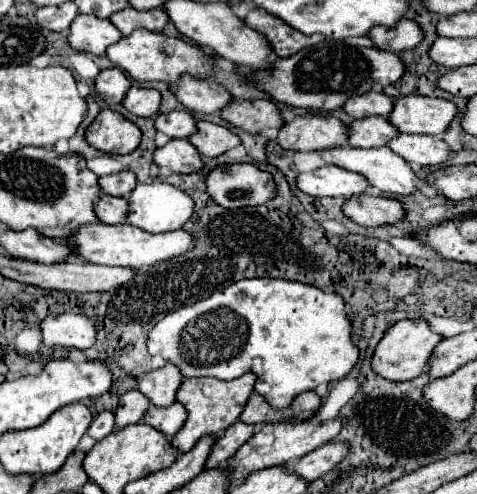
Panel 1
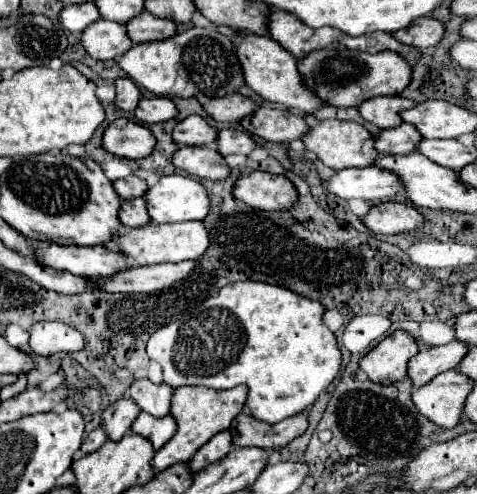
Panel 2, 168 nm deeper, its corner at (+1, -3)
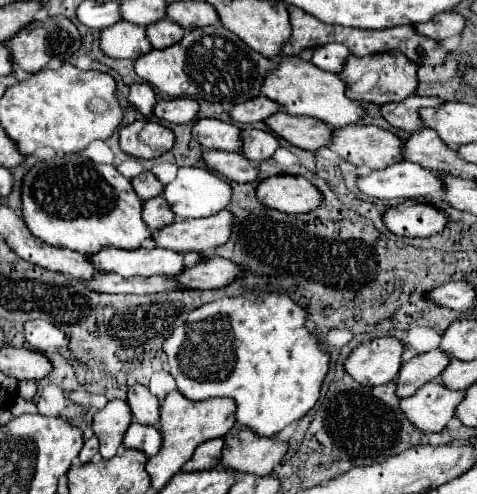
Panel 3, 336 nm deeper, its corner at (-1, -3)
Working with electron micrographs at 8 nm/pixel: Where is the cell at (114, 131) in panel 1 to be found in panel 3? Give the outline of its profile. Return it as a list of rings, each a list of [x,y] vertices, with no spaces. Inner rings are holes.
[[[135,121],[121,129],[119,143],[121,149],[133,157],[153,159],[167,153],[173,147],[175,137],[171,135],[171,129],[157,121]]]

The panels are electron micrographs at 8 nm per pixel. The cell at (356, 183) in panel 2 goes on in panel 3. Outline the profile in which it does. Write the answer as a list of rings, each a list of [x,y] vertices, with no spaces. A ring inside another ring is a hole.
[[[399,161],[379,171],[365,171],[359,175],[357,185],[365,195],[379,199],[419,199],[443,191],[439,173],[411,161]]]

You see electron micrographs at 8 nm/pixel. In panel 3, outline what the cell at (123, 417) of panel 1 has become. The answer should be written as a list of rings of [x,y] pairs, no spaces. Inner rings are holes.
[[[113,399],[109,401],[101,411],[95,413],[93,417],[93,433],[101,443],[101,455],[103,459],[111,459],[121,443],[123,443],[123,435],[127,431],[127,427],[131,425],[133,415],[131,409],[125,401],[121,399]]]

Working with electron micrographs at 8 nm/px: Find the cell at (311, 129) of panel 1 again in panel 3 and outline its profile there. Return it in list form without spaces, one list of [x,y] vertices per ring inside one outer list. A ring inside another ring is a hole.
[[[347,125],[343,129],[335,129],[333,141],[329,145],[331,151],[339,153],[343,159],[347,159],[349,163],[361,167],[371,167],[371,169],[383,169],[389,167],[391,163],[399,163],[403,159],[403,141],[391,133],[385,131],[381,127],[373,127],[373,125]]]

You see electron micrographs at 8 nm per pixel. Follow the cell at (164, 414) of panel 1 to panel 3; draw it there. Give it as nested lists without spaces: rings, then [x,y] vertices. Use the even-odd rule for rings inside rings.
[[[131,423],[123,437],[123,447],[137,449],[143,451],[147,457],[153,457],[161,447],[161,433],[157,427]]]

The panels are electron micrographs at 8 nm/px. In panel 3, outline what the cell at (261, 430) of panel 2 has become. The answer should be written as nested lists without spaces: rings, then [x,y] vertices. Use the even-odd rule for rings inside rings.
[[[235,425],[223,439],[225,449],[221,467],[235,473],[253,473],[257,477],[265,477],[275,465],[281,463],[287,451],[287,443],[275,445],[273,437],[263,439],[239,425]]]

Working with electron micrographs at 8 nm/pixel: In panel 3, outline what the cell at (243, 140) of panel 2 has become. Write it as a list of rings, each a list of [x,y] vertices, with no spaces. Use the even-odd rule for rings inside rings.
[[[245,129],[243,131],[243,149],[241,149],[241,153],[249,161],[259,163],[259,161],[271,159],[277,149],[279,149],[279,141],[273,133],[261,131],[261,129]]]

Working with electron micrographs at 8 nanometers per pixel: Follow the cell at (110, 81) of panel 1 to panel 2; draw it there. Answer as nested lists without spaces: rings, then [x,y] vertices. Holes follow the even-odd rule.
[[[121,77],[121,79],[115,81],[115,87],[117,87],[115,107],[123,109],[123,111],[133,111],[137,107],[139,97],[141,97],[141,91],[137,89],[137,85],[131,79]]]

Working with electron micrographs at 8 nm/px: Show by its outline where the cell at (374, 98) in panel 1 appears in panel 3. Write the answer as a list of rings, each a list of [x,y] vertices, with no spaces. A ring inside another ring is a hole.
[[[411,95],[405,101],[399,103],[387,103],[381,105],[381,115],[397,129],[403,129],[407,133],[421,131],[423,121],[419,119],[419,109],[423,107],[441,107],[445,101],[439,97],[421,97],[421,95]]]

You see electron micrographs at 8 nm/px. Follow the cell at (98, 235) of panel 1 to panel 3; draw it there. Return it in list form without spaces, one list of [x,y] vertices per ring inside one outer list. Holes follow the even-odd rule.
[[[229,209],[205,219],[177,219],[175,223],[155,231],[153,241],[159,247],[173,251],[213,253],[231,237],[233,219],[235,215]]]

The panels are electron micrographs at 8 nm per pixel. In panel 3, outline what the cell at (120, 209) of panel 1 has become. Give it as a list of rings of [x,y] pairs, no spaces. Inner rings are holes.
[[[161,195],[143,203],[143,221],[153,231],[163,229],[165,225],[171,225],[175,219],[177,219],[175,213],[171,211],[171,207],[167,207],[167,201],[163,201]]]

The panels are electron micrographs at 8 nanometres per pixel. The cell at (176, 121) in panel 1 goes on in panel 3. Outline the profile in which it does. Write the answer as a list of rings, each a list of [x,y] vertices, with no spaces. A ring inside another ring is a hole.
[[[197,119],[193,125],[193,137],[201,141],[205,149],[241,151],[241,127],[219,119]]]

